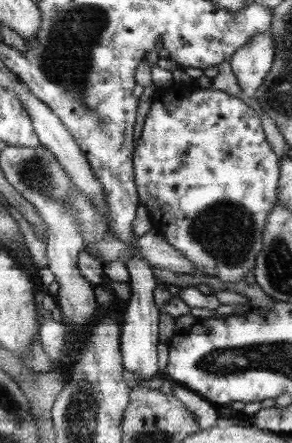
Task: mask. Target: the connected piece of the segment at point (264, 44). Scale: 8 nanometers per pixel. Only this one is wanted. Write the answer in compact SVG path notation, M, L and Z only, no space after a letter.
M268 30L254 35L232 55L229 65L243 95L255 100L254 95L271 67L273 50Z

